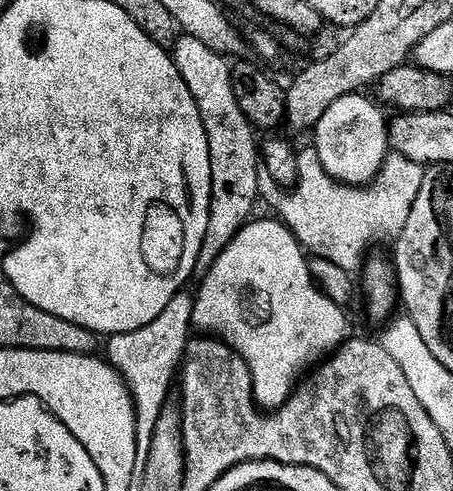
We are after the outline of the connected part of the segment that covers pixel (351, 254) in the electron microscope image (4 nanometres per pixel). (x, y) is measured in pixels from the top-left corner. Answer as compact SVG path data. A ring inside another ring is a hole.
M314 147L302 149L298 157L300 177L293 188L278 185L269 167L264 162L260 163L259 200L275 210L273 212L280 221L295 233L296 239L311 256L320 258L311 260L311 273L322 292L344 307L352 295L349 273L359 272L365 266L370 245L390 237L394 249L404 243L404 235L412 223L413 207L426 186L426 169L421 163L410 162L392 153L373 186L354 188L337 182L327 173Z

